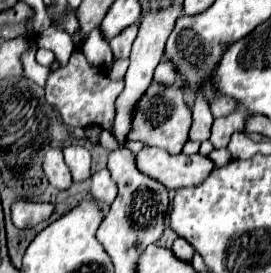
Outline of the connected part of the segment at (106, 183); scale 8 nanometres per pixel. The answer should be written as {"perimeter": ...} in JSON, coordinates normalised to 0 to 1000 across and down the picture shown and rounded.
{"perimeter":[[[376,615],[332,645],[332,711],[347,733],[369,733],[369,740],[391,740],[391,747],[421,740],[435,689],[391,615]]]}

